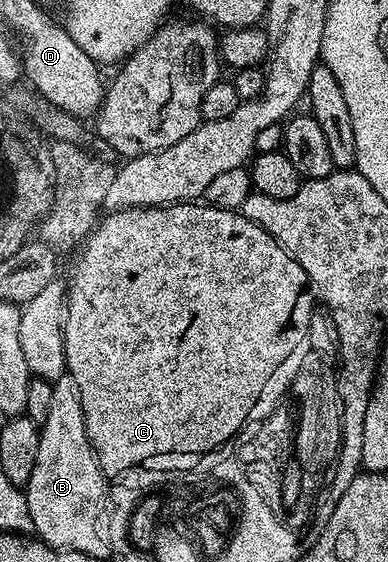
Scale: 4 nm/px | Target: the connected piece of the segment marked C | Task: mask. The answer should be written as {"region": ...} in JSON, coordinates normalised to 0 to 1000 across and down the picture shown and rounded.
{"region":[[[464,361],[302,372],[273,384],[235,409],[201,445],[204,459],[183,479],[183,502],[175,498],[168,507],[173,555],[162,568],[170,669],[188,674],[204,698],[219,767],[245,813],[268,843],[278,845],[312,831],[338,838],[345,827],[366,829],[397,820],[407,806],[430,806],[430,799],[536,799],[541,808],[552,808],[585,783],[613,779],[626,758],[649,744],[691,742],[706,728],[722,726],[727,714],[719,712],[742,705],[753,690],[776,639],[786,639],[796,623],[791,591],[807,552],[807,521],[791,505],[786,482],[765,461],[722,440],[714,423],[601,372],[562,372],[531,361]]]}

